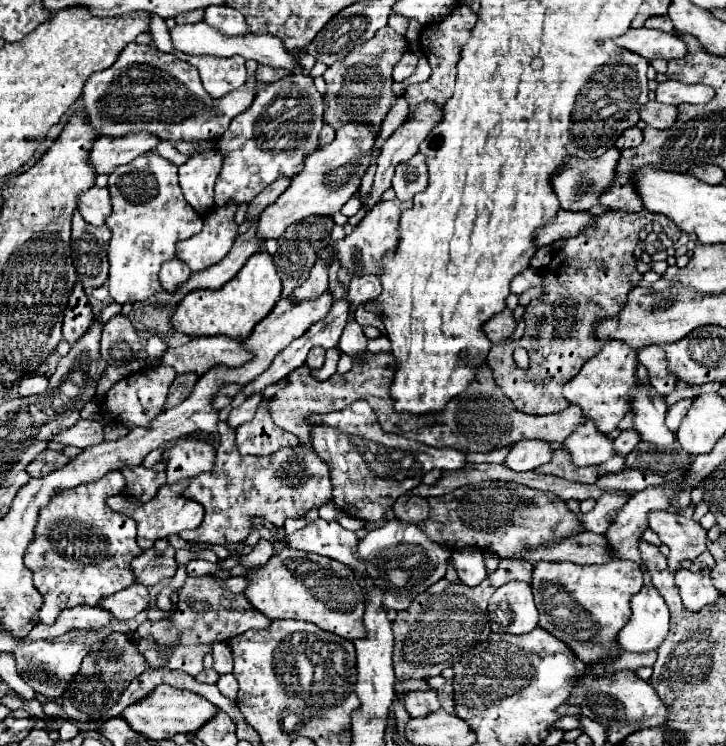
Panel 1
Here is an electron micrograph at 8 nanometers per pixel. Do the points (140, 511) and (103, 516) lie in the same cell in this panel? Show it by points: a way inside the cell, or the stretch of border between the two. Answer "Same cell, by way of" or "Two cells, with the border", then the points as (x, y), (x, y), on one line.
Two cells, with the border (124, 494), (108, 498), (107, 503), (112, 510), (135, 520), (137, 524), (137, 543), (143, 551)

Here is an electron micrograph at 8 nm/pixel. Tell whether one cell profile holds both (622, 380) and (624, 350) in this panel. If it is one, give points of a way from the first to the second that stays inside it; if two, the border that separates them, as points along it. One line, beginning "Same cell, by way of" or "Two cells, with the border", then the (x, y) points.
Same cell, by way of (612, 371)

